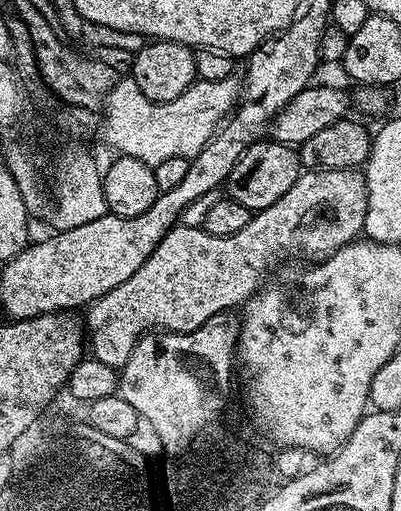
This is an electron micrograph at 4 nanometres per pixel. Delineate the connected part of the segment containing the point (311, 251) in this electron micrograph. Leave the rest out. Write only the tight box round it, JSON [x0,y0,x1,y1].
[86,169,368,368]

